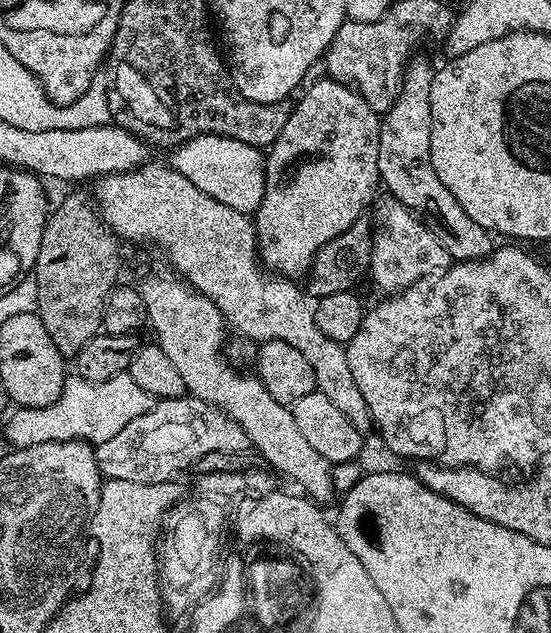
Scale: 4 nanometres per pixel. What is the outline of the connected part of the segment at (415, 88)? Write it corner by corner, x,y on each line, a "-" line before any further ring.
412,56
408,61
401,91
393,107
389,107
389,111
381,117
377,147
379,180
390,196
396,197
427,226
451,258
456,262
479,261
493,251
492,234
485,227
473,223
469,215
465,215
465,207
461,207
461,203
453,199
445,183
437,179
437,171
433,171
429,91
435,88
435,69
425,58
419,56

